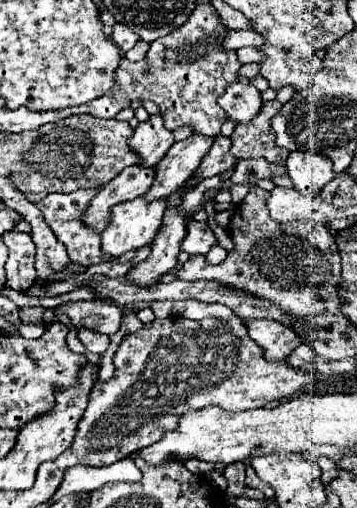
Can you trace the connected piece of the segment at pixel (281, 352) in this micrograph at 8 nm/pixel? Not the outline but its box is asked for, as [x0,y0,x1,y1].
[245,319,299,359]

